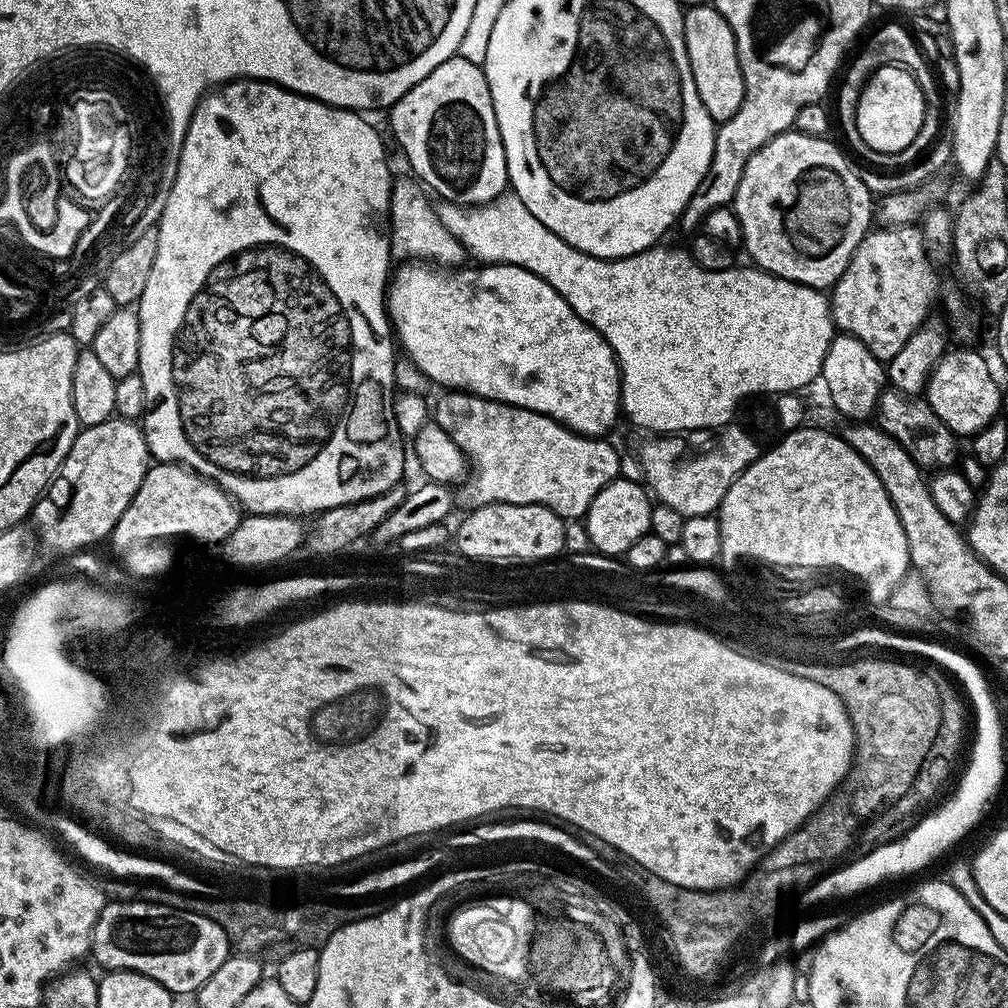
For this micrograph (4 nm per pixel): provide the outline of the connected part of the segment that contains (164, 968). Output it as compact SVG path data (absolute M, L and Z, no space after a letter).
M118 898L105 903L102 914L92 931L91 959L101 964L101 969L113 972L137 972L146 974L146 978L154 978L166 990L173 994L188 992L195 994L199 988L226 962L230 954L230 941L224 928L218 922L206 918L202 914L179 912L170 906L158 906L146 902L122 902Z

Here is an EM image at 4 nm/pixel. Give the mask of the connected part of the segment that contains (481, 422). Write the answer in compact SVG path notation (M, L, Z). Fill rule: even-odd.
M448 390L443 395L434 404L434 422L446 430L448 437L468 457L470 471L459 485L458 500L468 504L469 509L481 508L483 504L541 504L565 521L580 520L587 517L588 507L600 491L621 475L621 453L616 452L614 445L607 444L607 439L581 436L546 414L473 396L467 390Z

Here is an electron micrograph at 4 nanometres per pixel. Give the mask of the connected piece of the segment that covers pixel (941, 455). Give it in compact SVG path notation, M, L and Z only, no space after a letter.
M895 390L885 391L877 404L876 423L906 449L921 470L932 467L936 470L948 470L957 463L958 437L950 430L950 426L946 426L946 422L942 422L942 418L938 418L938 414L934 414L927 399L905 396Z

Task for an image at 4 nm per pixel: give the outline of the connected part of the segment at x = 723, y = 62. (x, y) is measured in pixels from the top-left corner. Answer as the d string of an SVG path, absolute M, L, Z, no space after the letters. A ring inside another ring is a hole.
M704 2L684 12L684 41L690 70L694 74L694 86L698 86L698 98L702 98L702 106L706 106L712 121L722 125L738 114L744 97L744 79L738 62L734 30L730 30L730 22L722 18L717 8Z

